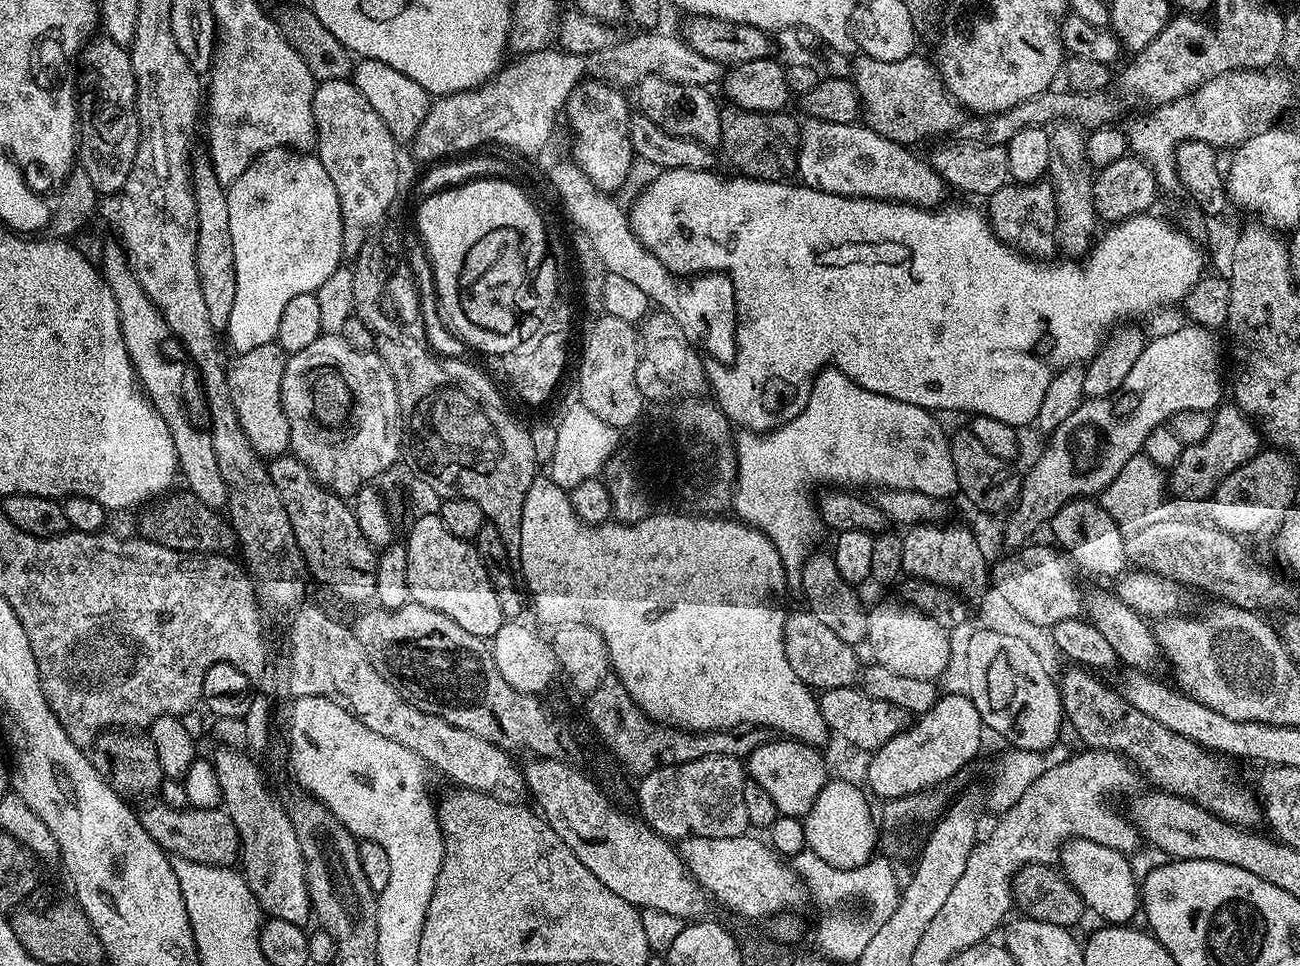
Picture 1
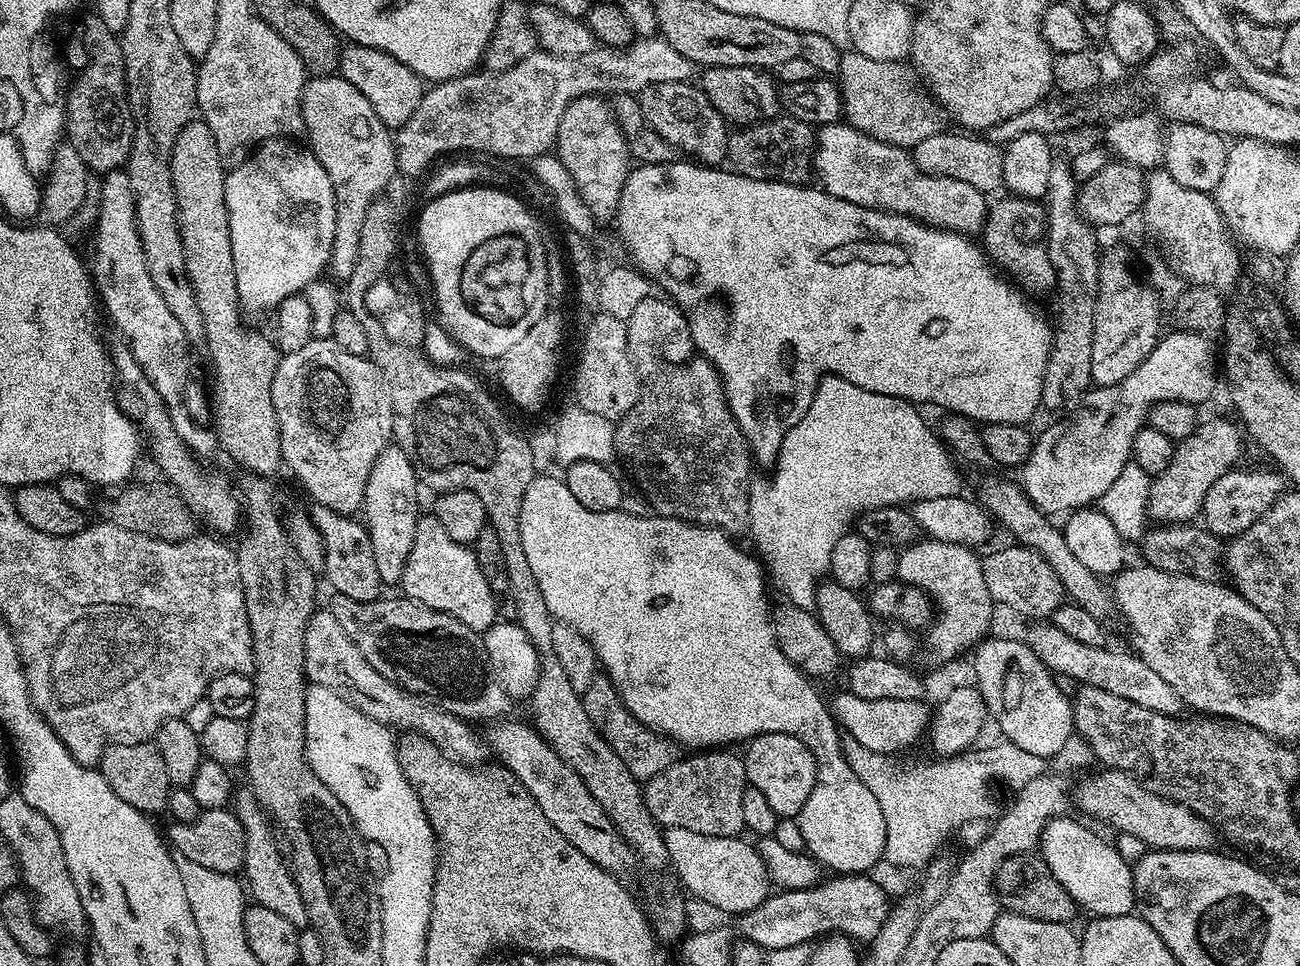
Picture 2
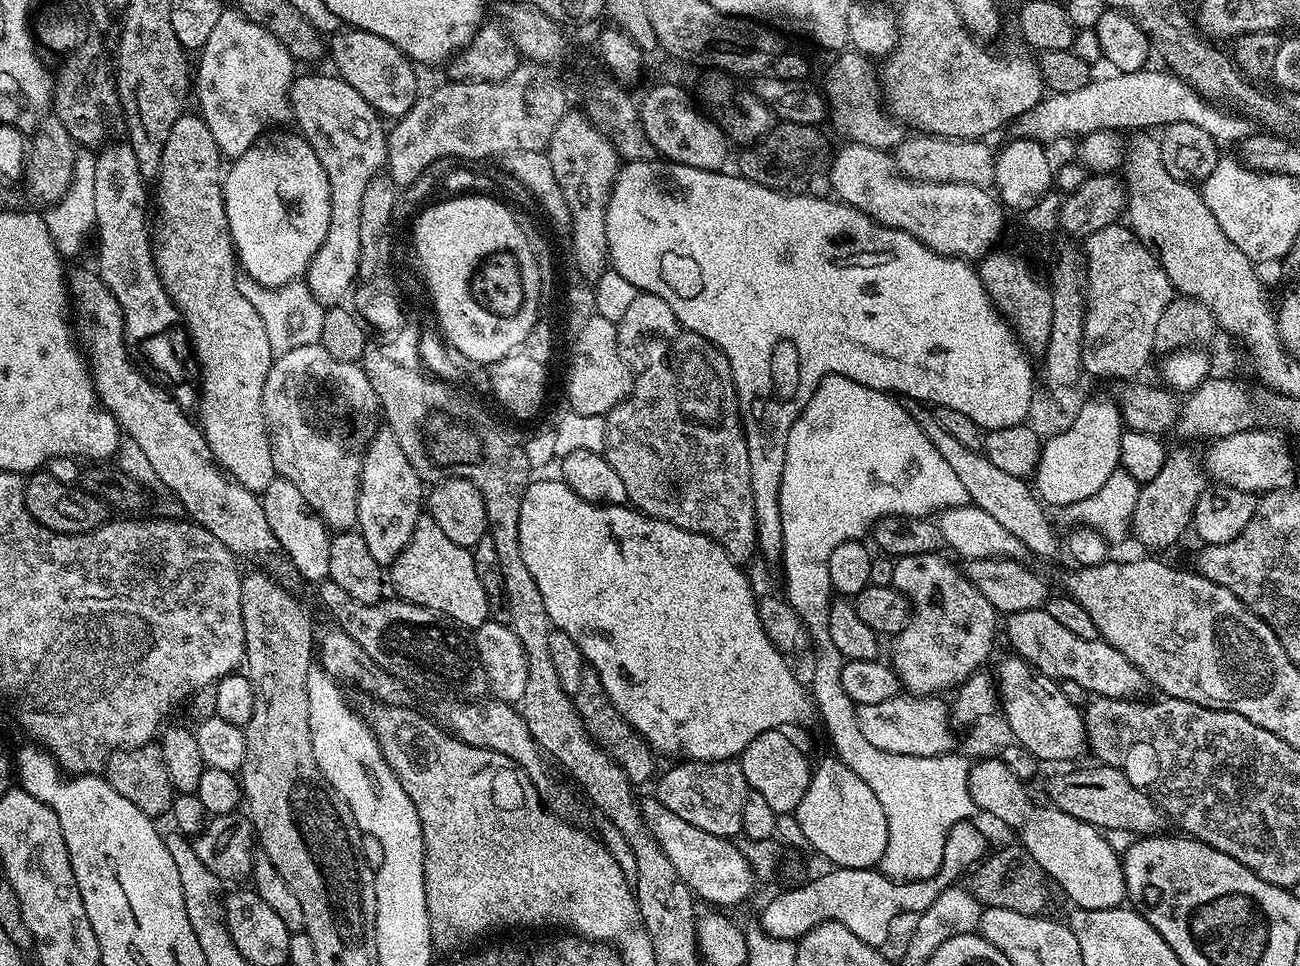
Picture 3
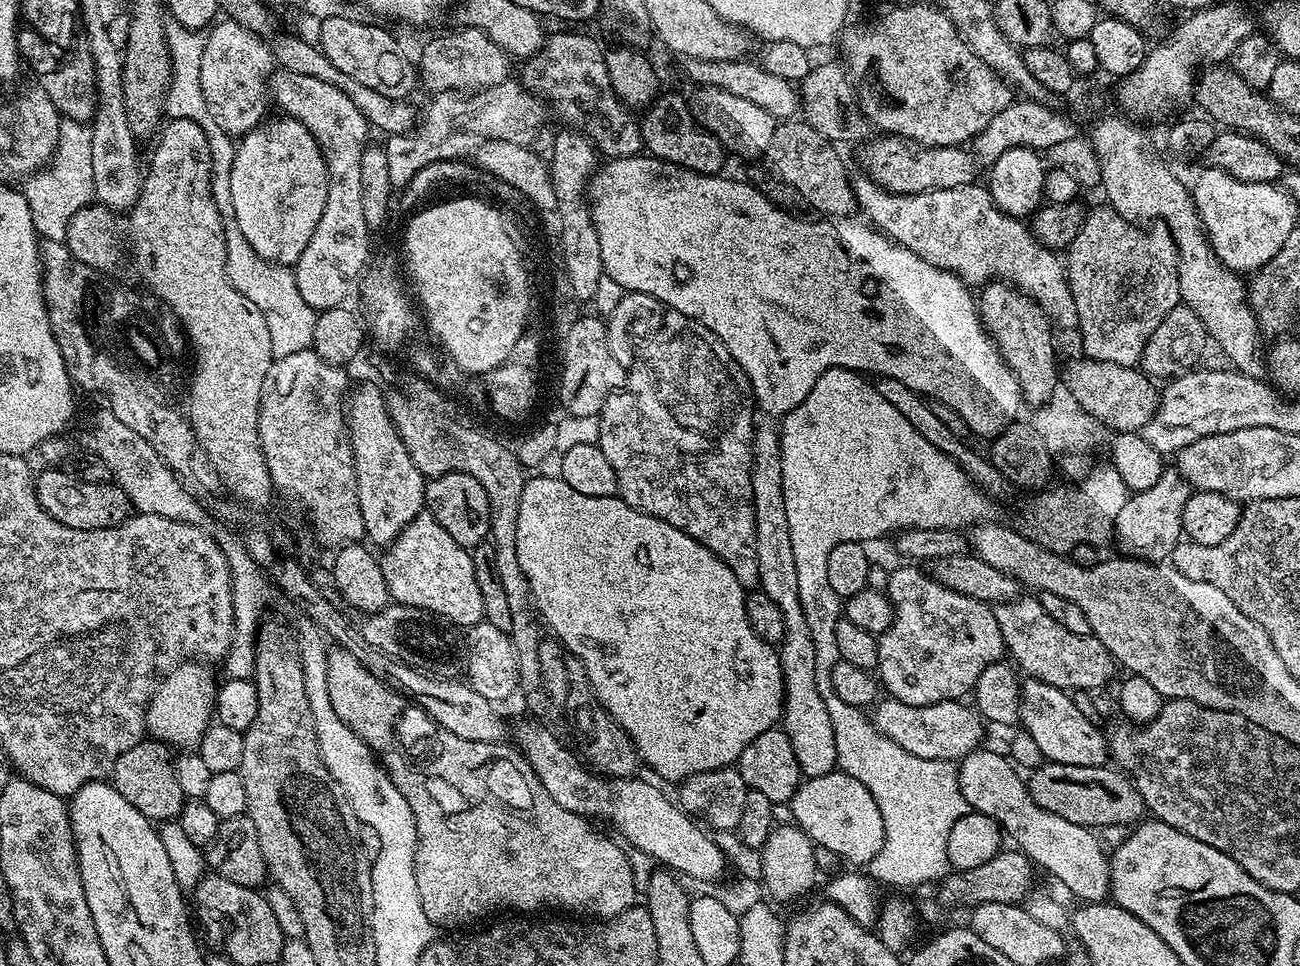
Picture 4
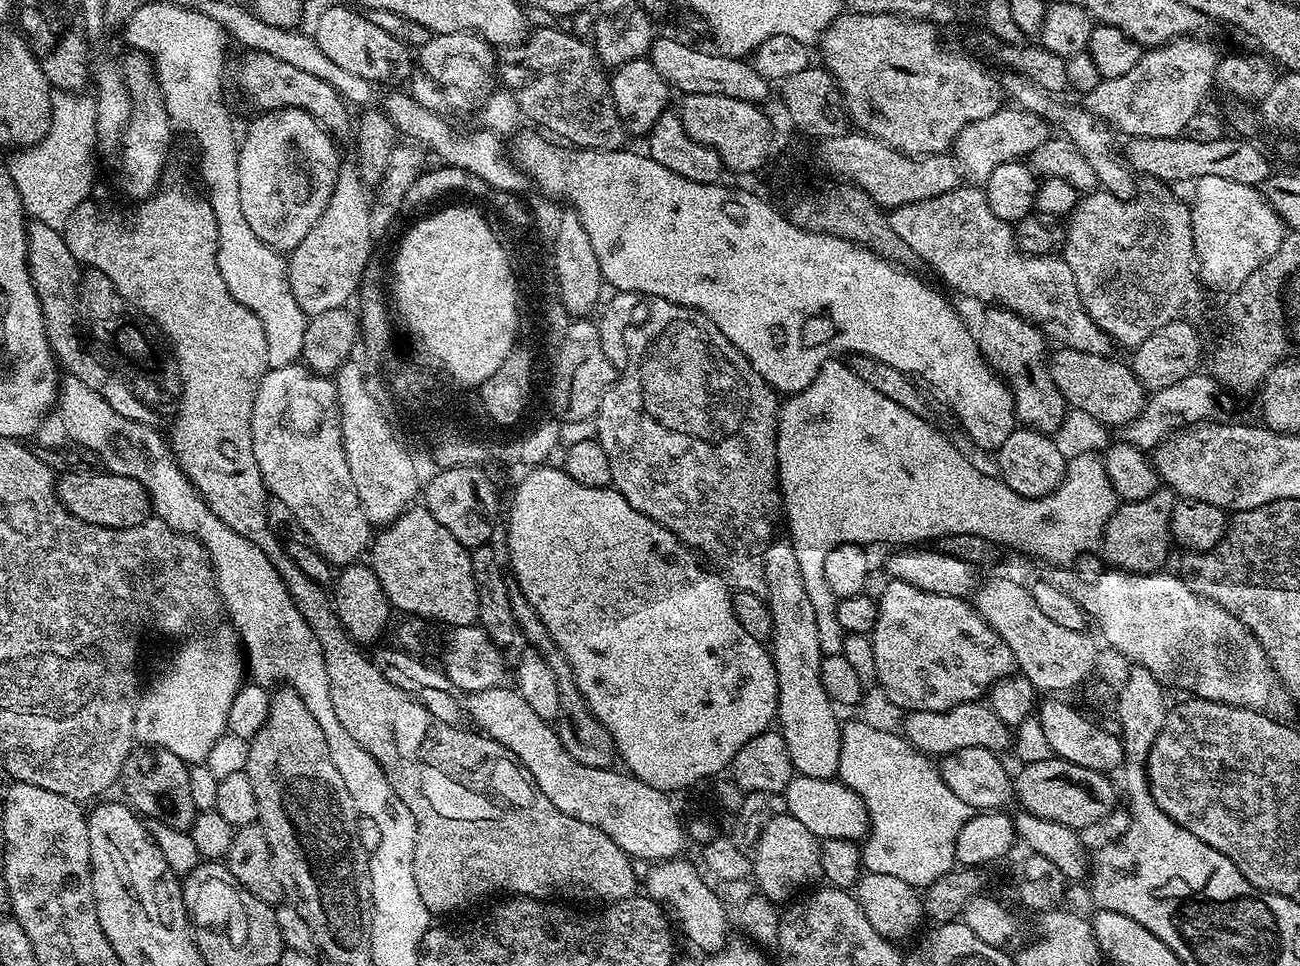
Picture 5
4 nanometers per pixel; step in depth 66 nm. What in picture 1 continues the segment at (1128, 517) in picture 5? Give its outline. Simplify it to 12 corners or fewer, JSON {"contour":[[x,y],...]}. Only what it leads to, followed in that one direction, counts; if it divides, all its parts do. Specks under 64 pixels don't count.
{"contour":[[1221,403],[1210,434],[1171,468],[1171,495],[1207,501],[1261,448],[1257,425]]}

